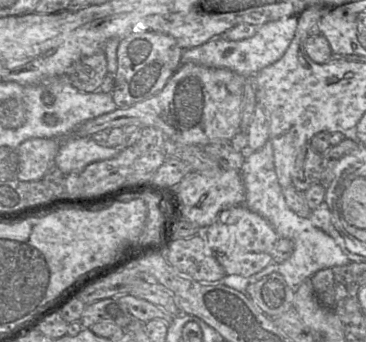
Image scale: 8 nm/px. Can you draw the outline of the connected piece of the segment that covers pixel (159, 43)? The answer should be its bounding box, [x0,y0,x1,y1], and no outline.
[111,31,183,108]

